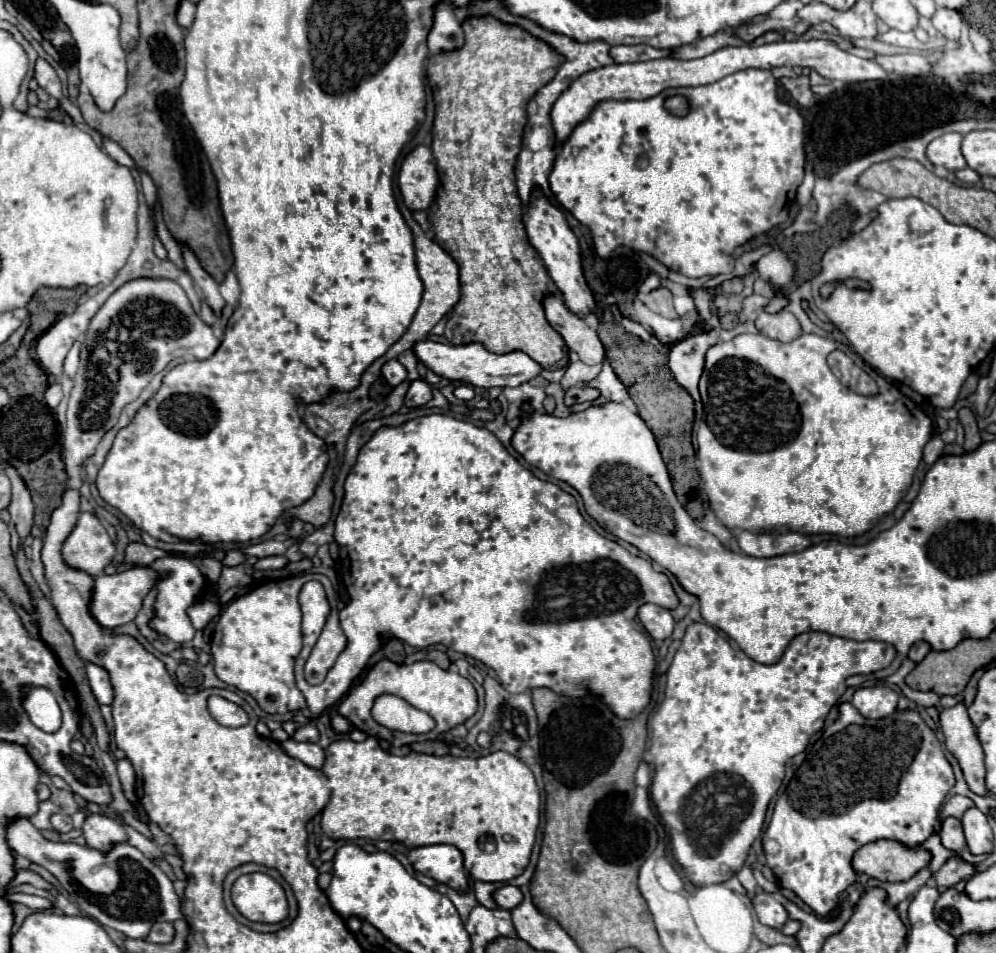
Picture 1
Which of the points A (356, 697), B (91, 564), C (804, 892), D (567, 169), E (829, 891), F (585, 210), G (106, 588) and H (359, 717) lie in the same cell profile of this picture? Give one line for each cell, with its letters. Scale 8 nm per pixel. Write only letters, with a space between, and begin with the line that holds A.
A H
B
C E
D F
G

